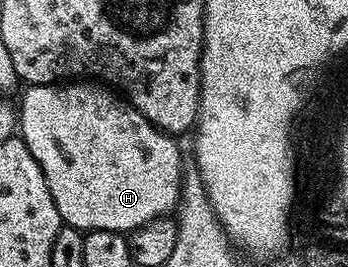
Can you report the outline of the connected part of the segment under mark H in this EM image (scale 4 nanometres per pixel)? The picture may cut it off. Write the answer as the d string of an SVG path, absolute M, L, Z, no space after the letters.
M56 82L53 84L33 84L26 89L23 101L17 104L17 128L25 146L29 146L29 154L37 158L37 166L41 166L41 174L45 174L45 182L49 186L49 194L53 194L53 202L57 206L57 214L69 228L78 228L86 234L93 230L113 230L130 234L135 229L151 220L167 218L179 207L179 193L183 191L183 156L175 145L176 137L161 131L156 124L150 124L122 95L116 94L110 87L99 82Z

